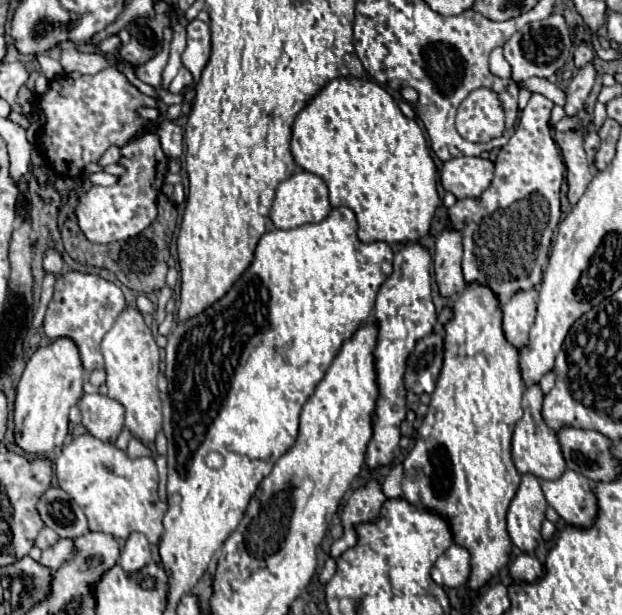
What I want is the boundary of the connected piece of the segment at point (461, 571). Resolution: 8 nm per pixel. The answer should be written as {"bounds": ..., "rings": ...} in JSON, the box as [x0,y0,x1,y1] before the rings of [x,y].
{"bounds":[432,544,470,588],"rings":[[[452,544],[436,562],[432,568],[432,580],[438,586],[458,588],[464,586],[470,576],[470,554],[466,548]]]}

